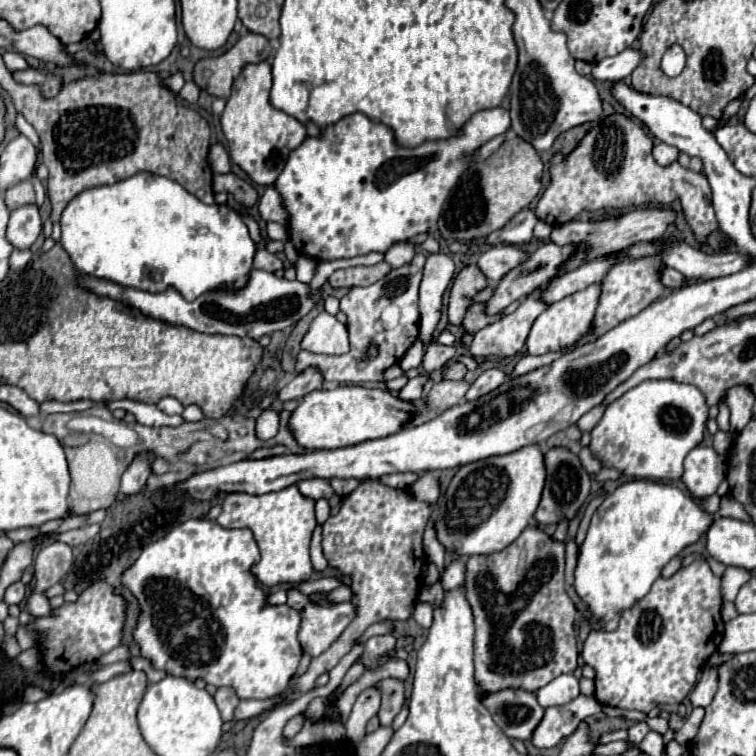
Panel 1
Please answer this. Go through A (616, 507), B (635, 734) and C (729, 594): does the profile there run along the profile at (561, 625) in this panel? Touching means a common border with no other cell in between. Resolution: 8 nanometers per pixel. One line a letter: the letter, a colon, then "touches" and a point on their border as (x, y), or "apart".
A: touches (574, 620)
B: apart
C: apart

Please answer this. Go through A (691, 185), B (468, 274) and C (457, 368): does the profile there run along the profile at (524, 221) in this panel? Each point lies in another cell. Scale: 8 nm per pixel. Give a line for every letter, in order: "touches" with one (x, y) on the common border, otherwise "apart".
A: touches (536, 215)
B: apart
C: apart

